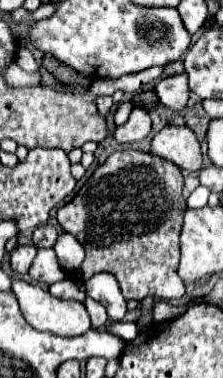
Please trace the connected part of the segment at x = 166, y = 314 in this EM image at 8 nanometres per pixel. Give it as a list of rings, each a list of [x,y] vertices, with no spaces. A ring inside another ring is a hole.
[[[157,302],[155,310],[153,310],[153,320],[155,322],[163,322],[163,320],[169,322],[169,320],[173,320],[185,312],[187,312],[187,306],[169,306],[165,302]]]

